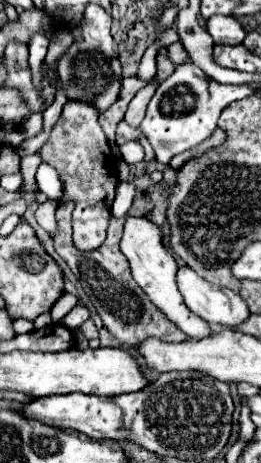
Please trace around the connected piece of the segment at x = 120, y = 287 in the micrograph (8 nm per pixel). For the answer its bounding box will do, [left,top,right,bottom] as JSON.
[50,189,188,347]

